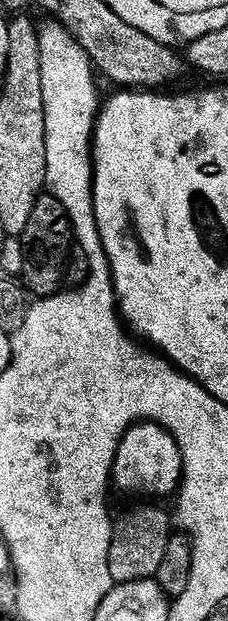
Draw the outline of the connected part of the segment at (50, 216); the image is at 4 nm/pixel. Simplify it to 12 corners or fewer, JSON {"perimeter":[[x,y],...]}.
{"perimeter":[[44,193],[20,238],[20,279],[38,299],[59,294],[72,254],[70,218]]}

